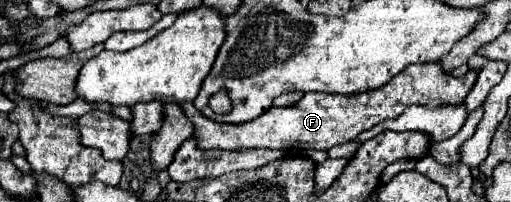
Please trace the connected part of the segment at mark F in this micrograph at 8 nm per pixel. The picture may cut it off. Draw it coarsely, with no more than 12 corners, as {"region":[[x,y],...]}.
{"region":[[411,64],[363,94],[309,92],[243,124],[181,104],[199,148],[329,150],[411,104],[461,104],[477,74]]}

